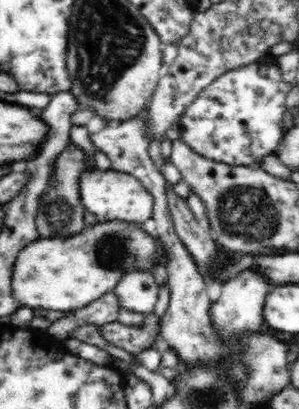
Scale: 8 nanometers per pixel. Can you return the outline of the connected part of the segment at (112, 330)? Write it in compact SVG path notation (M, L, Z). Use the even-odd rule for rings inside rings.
M154 312L145 314L141 326L127 326L118 321L98 325L102 338L116 347L122 347L128 353L138 354L150 349L158 337L158 321L160 316Z

